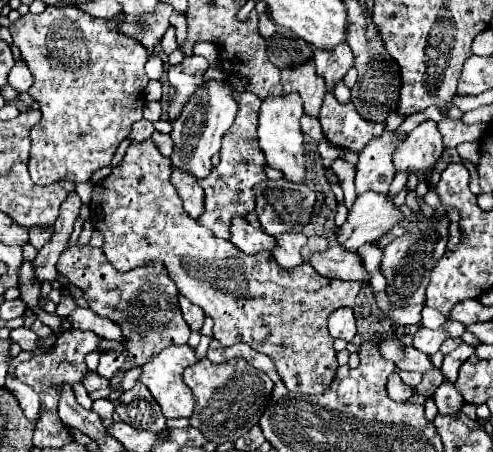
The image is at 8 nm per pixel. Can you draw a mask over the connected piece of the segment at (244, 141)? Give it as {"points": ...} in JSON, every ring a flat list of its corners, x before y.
{"points":[[242,92,238,94,238,104,240,110,236,114,234,124,222,138,222,150,220,150,220,162,218,166,212,168,212,172,200,180,204,188,204,214,196,220,200,226,206,226,214,236,226,238,228,240,228,224,236,216,248,216,254,212,254,186,262,180,266,180,266,162,260,162,260,148,258,148,258,136,256,136,256,126,258,126,258,112,262,100,256,98,254,92]]}

